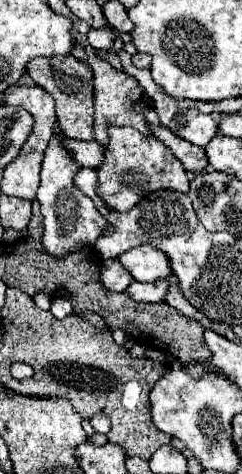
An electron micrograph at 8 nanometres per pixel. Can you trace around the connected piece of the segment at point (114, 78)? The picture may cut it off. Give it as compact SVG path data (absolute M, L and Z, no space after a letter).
M73 33L73 37L85 49L88 55L87 62L95 74L95 78L93 78L93 86L95 86L95 126L93 126L95 128L95 140L99 144L107 144L111 126L131 126L131 128L139 130L143 136L153 136L149 132L149 124L147 124L145 114L143 114L145 110L149 110L153 106L153 102L149 100L149 96L145 96L145 90L141 88L141 84L137 84L137 80L133 76L125 74L123 70L117 70L109 62L99 60L86 36Z

